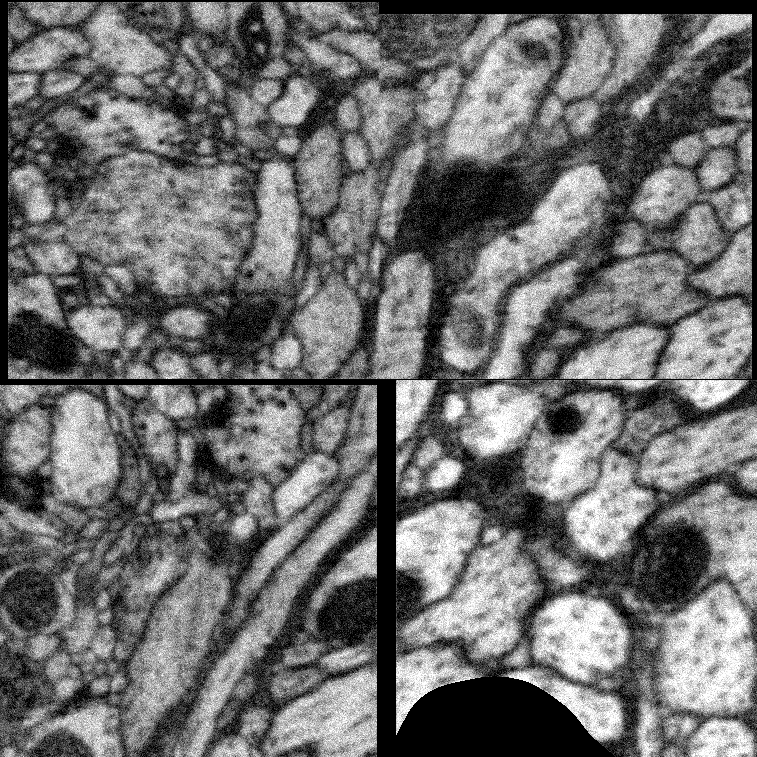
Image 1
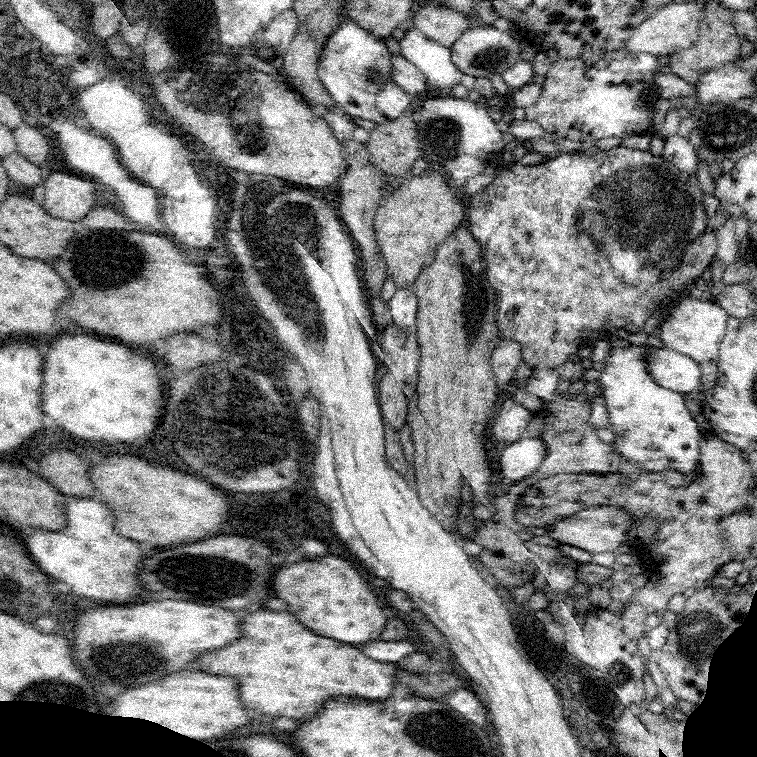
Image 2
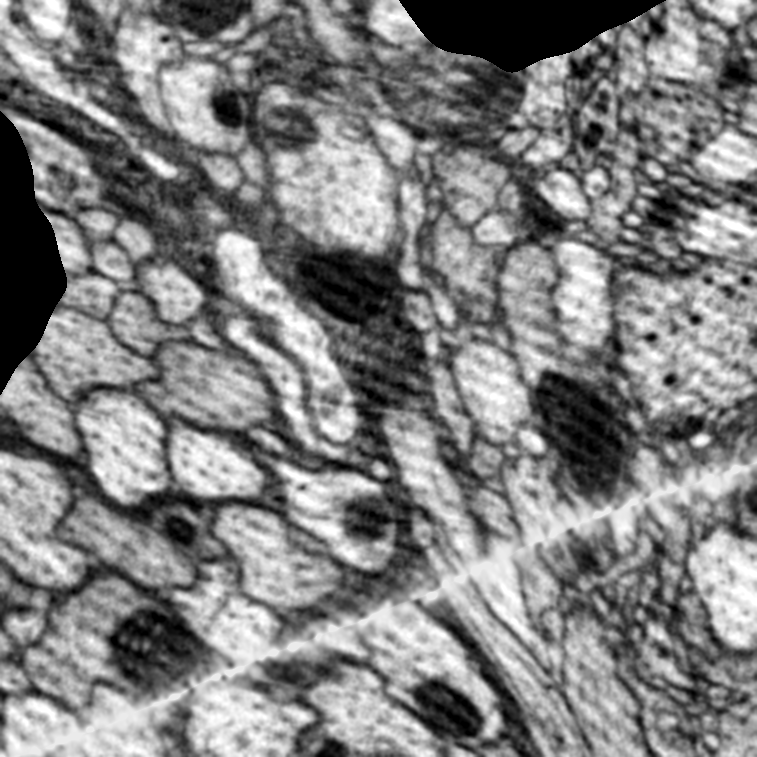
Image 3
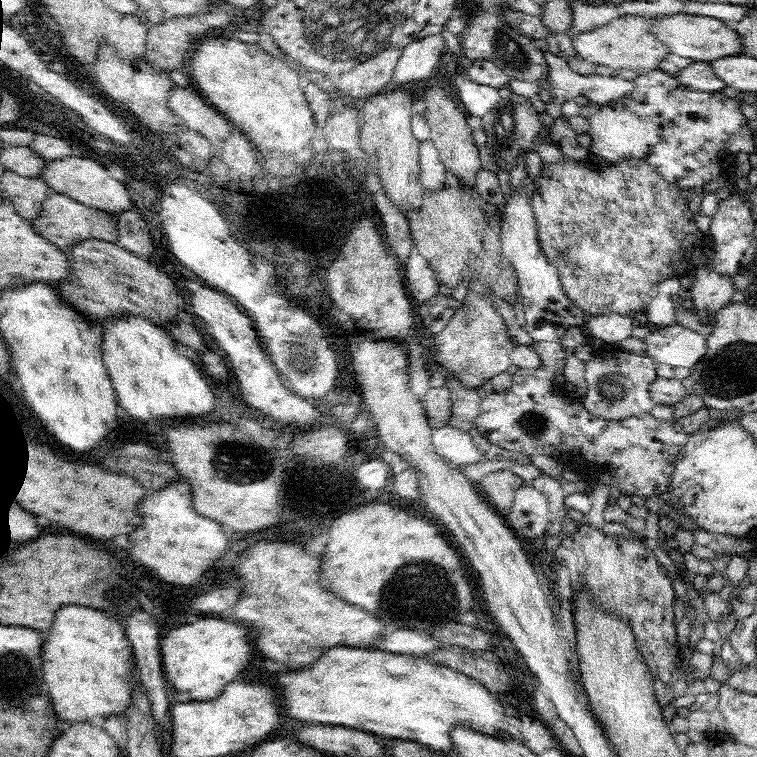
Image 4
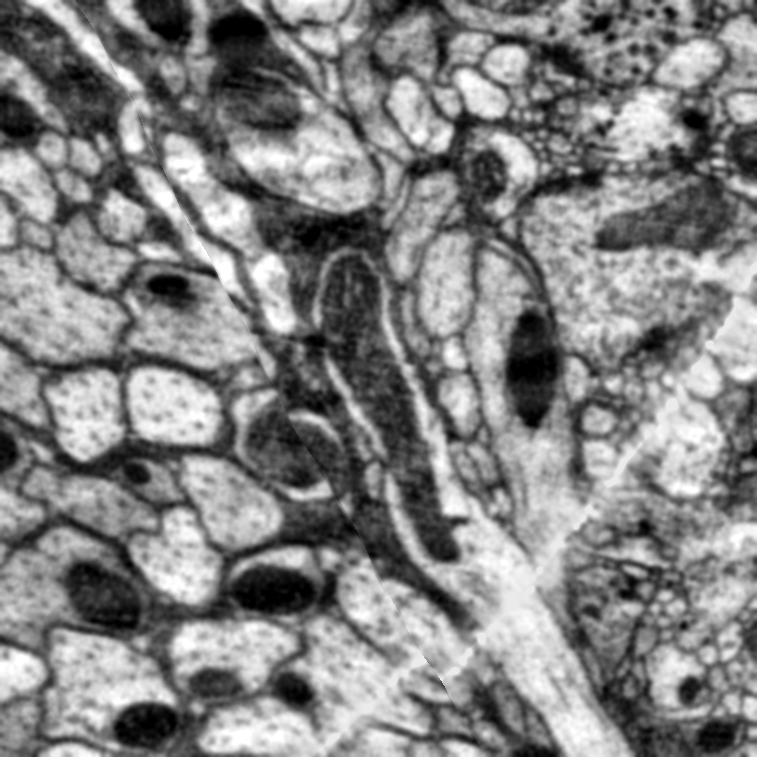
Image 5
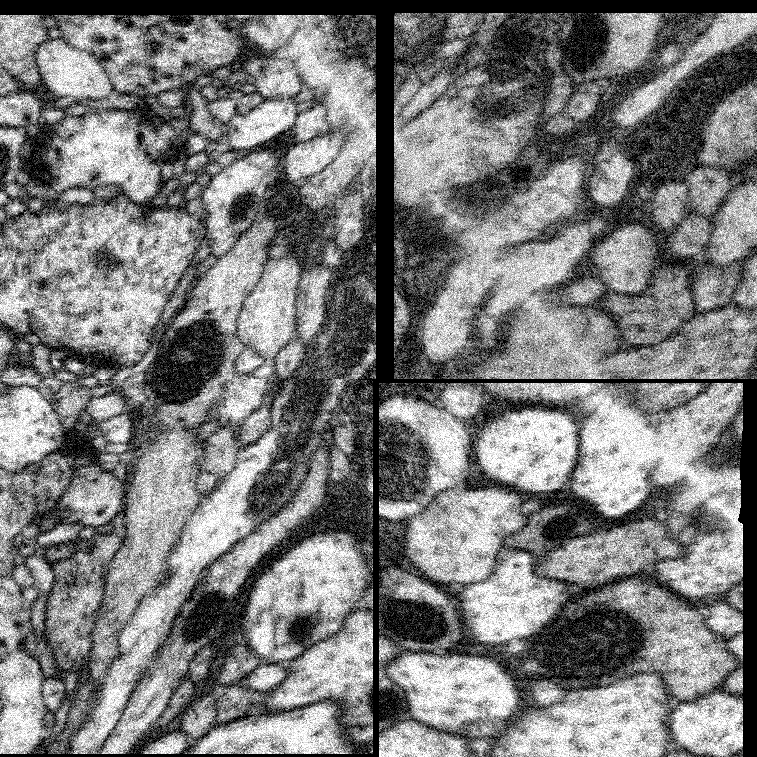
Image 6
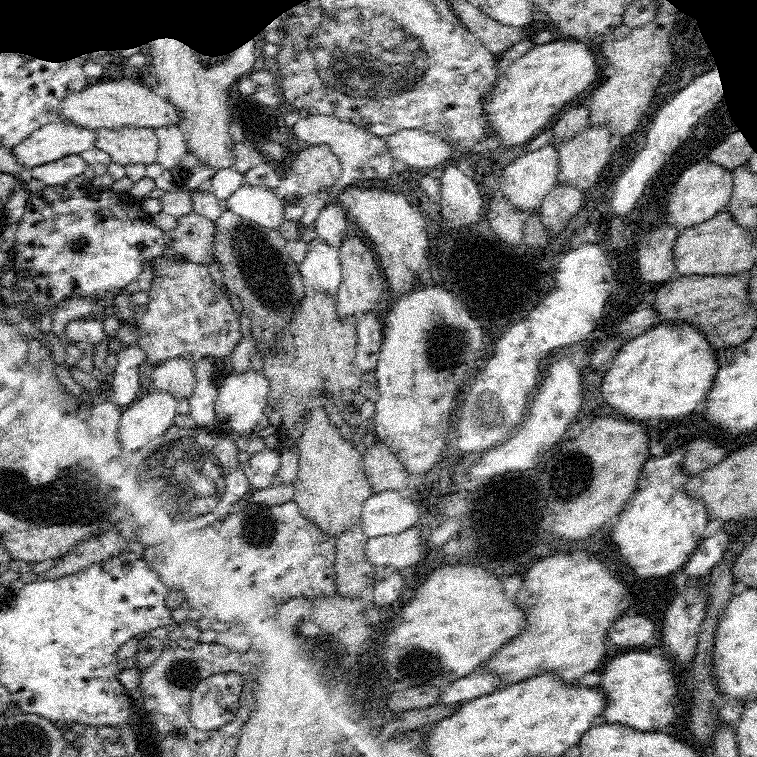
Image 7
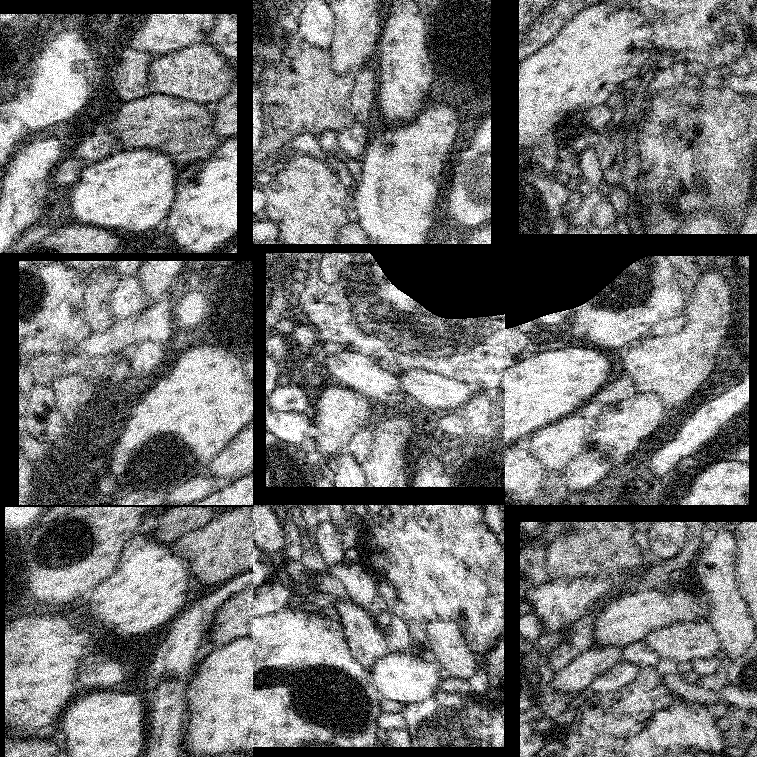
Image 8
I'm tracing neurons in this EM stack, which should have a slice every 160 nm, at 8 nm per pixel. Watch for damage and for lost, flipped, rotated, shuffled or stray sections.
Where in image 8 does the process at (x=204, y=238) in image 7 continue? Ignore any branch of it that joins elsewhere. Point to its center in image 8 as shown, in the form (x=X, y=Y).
(x=745, y=726)

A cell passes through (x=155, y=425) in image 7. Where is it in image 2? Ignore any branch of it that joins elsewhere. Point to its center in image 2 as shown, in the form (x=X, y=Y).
(x=672, y=371)

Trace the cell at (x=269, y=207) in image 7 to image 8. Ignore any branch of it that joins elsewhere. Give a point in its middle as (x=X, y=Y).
(x=292, y=427)

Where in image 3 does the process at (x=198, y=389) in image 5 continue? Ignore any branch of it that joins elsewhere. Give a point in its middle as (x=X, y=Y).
(x=204, y=463)

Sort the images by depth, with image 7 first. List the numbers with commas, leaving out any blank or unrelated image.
7, 8, 4, 1, 3, 6, 5, 2

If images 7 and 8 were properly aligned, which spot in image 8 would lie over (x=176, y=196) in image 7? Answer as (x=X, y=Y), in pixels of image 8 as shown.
(x=738, y=700)

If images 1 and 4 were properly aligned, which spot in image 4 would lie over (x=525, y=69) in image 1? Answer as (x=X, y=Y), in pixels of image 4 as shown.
(x=257, y=96)

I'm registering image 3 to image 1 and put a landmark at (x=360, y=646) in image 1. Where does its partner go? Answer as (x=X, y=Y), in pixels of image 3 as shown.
(x=429, y=735)

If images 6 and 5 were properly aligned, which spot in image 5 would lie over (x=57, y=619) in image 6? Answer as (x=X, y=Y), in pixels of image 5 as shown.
(x=627, y=641)

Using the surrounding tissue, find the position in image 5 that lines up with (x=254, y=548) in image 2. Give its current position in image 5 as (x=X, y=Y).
(x=323, y=560)

